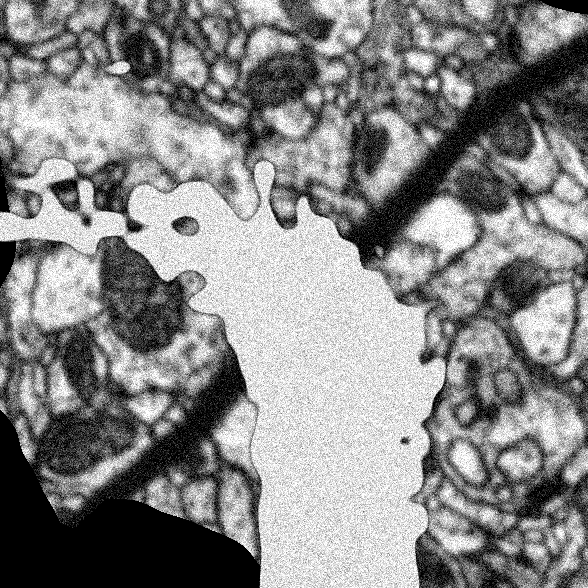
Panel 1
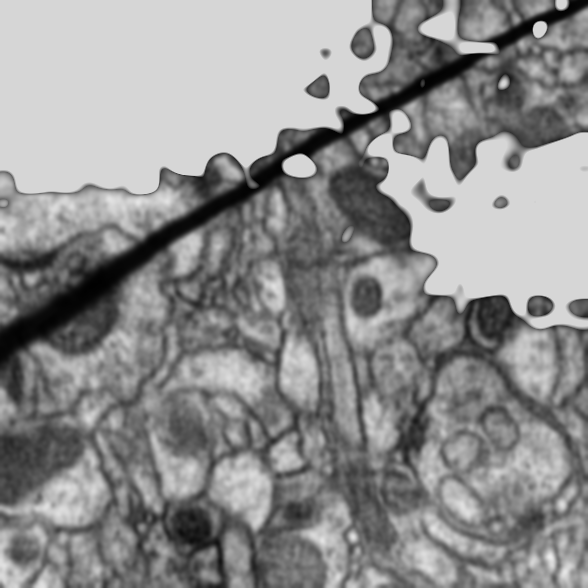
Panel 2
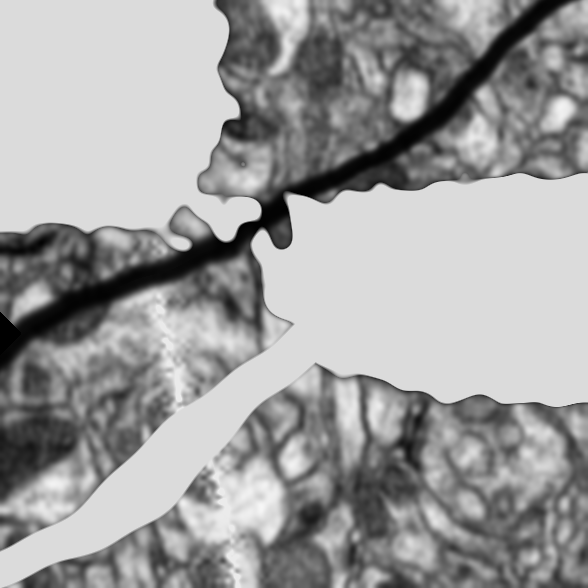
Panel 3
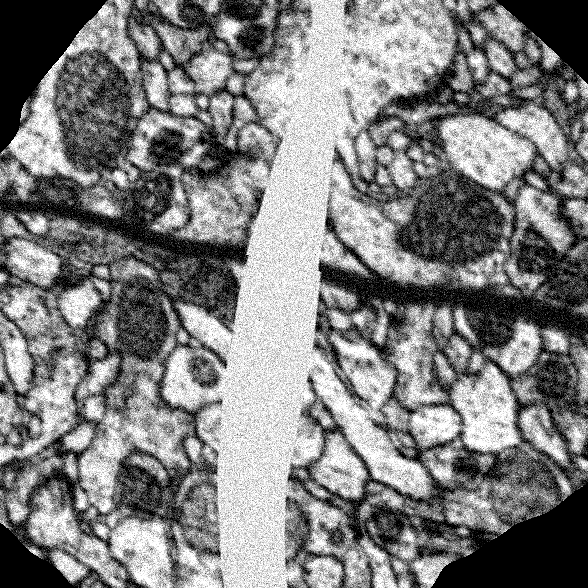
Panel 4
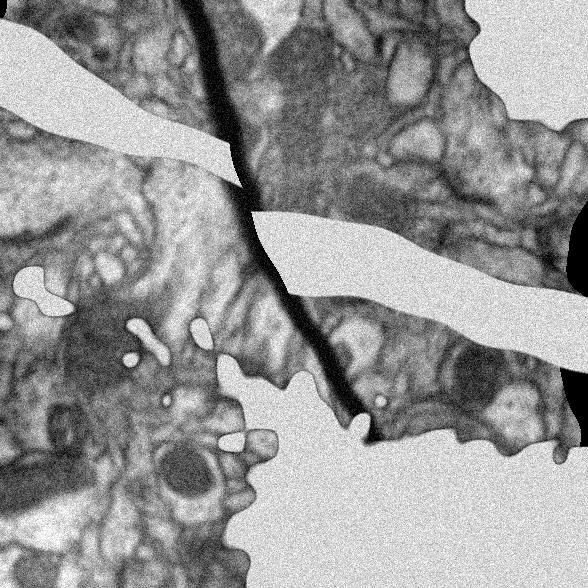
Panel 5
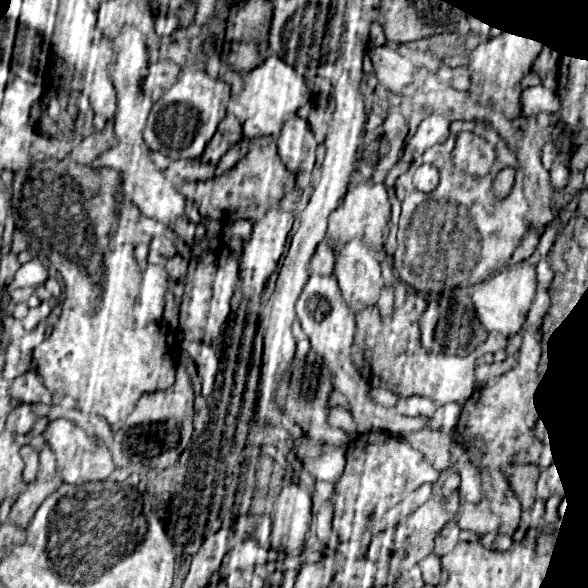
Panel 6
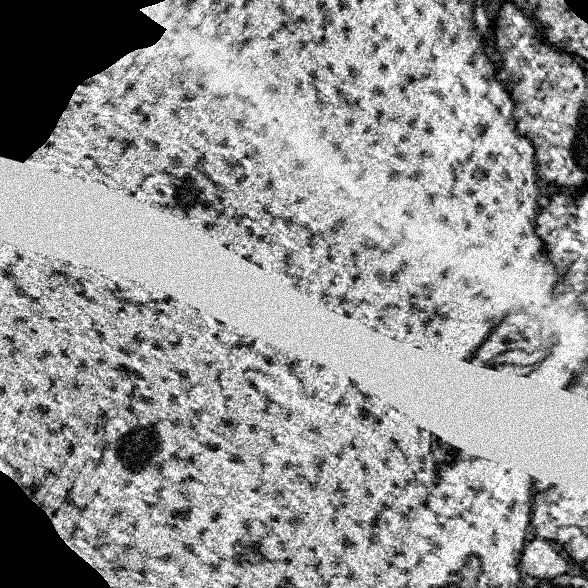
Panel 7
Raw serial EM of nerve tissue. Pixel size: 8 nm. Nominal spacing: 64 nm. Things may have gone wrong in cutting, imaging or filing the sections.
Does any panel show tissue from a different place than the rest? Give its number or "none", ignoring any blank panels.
7

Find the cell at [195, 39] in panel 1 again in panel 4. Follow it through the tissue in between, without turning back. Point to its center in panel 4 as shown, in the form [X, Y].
[181, 46]

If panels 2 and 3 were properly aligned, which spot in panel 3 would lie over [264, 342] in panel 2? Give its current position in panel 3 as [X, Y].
[239, 293]

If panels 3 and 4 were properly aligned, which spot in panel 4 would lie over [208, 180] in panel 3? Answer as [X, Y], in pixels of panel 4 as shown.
[223, 214]

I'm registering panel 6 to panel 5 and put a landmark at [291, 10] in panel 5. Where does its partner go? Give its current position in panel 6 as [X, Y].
[164, 562]

